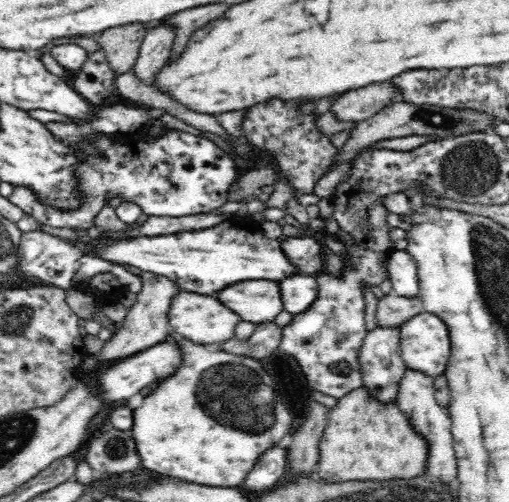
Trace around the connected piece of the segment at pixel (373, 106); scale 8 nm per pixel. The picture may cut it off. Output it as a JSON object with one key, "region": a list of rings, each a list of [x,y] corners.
{"region":[[[389,80],[341,93],[331,101],[328,111],[339,122],[356,123],[373,116],[393,100],[398,100],[398,96]]]}

